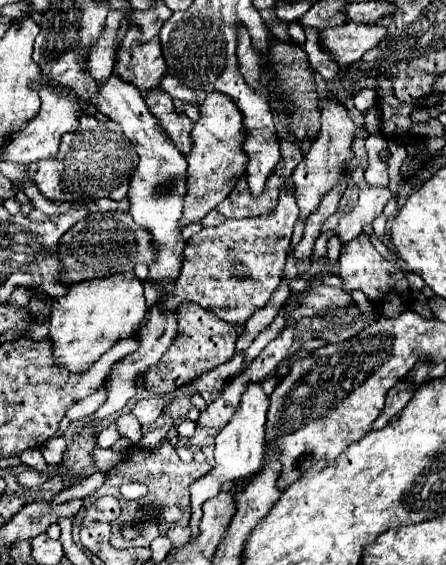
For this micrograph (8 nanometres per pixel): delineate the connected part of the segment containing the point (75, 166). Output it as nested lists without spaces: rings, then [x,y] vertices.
[[[82,114],[78,130],[62,138],[60,152],[56,154],[56,158],[40,160],[28,166],[30,178],[36,182],[40,192],[52,202],[78,198],[86,194],[86,186],[88,192],[98,192],[98,198],[100,196],[108,198],[114,192],[124,198],[134,170],[136,170],[136,150],[124,136],[122,128],[116,122],[104,122],[90,114]]]

